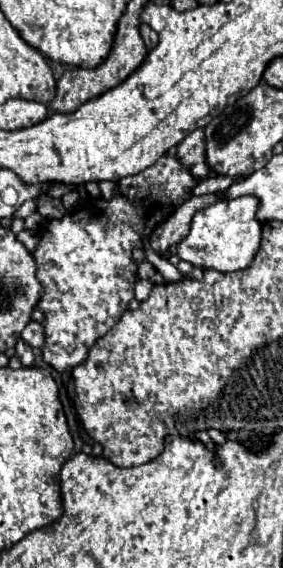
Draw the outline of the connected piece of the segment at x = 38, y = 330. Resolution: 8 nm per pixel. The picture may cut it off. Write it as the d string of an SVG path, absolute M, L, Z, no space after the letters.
M31 321L23 333L21 339L29 345L29 347L43 347L45 345L45 333L43 333L43 325L39 325L37 321Z

